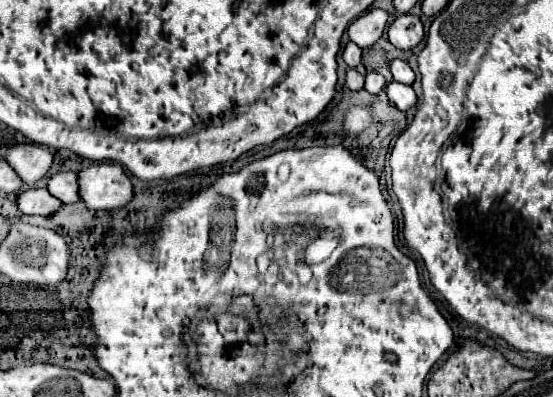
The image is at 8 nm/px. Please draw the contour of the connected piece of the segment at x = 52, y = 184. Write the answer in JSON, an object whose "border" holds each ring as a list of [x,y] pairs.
{"border":[[[67,171],[67,173],[55,173],[47,179],[47,191],[57,197],[61,203],[75,203],[79,201],[77,195],[77,175]]]}

